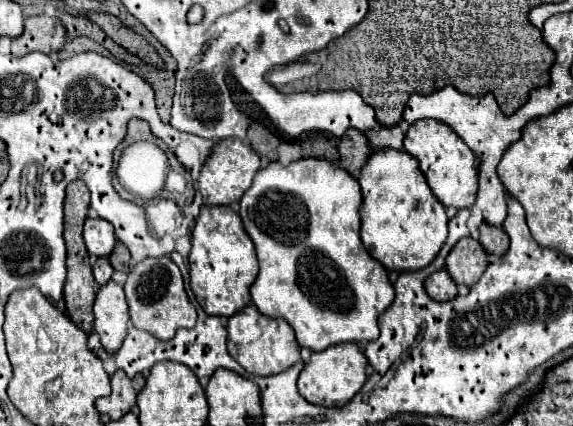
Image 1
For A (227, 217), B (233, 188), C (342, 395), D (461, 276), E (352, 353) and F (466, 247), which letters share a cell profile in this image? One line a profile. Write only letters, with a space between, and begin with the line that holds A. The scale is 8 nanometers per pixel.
A
B
C E
D F

